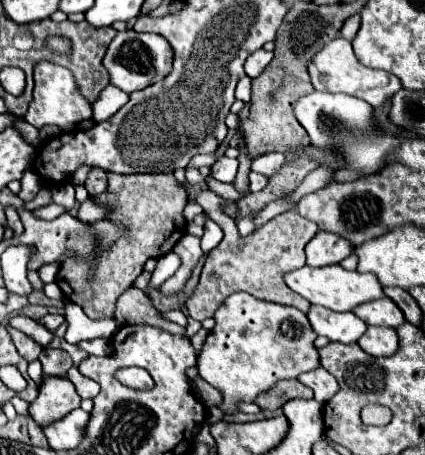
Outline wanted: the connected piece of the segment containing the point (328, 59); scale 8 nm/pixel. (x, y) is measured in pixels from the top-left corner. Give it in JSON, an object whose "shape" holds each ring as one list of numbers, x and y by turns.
{"shape":[[338,37,328,41,316,55,314,59,308,63,308,73,310,73,310,83,316,91,328,91,328,93,346,93,352,97,358,97,366,103,370,103,372,107,380,107,384,105,384,101,388,97,392,97,400,87,400,81,396,79,396,75,388,73,388,71,380,71,380,69,370,69,364,67,354,51,350,41]]}

